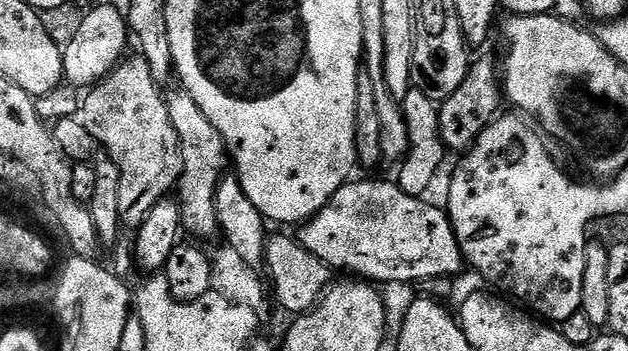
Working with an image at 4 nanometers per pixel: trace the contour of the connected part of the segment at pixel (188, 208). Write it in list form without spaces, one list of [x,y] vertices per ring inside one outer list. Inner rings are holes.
[[[182,88],[167,90],[167,111],[169,120],[173,120],[173,128],[177,132],[177,140],[183,157],[183,174],[177,183],[177,203],[180,210],[182,229],[199,238],[211,238],[220,233],[217,224],[217,208],[215,207],[215,189],[220,180],[225,177],[229,166],[227,145],[223,143],[221,132],[213,128],[211,121],[205,117],[205,112],[197,108],[197,100],[189,96]]]

